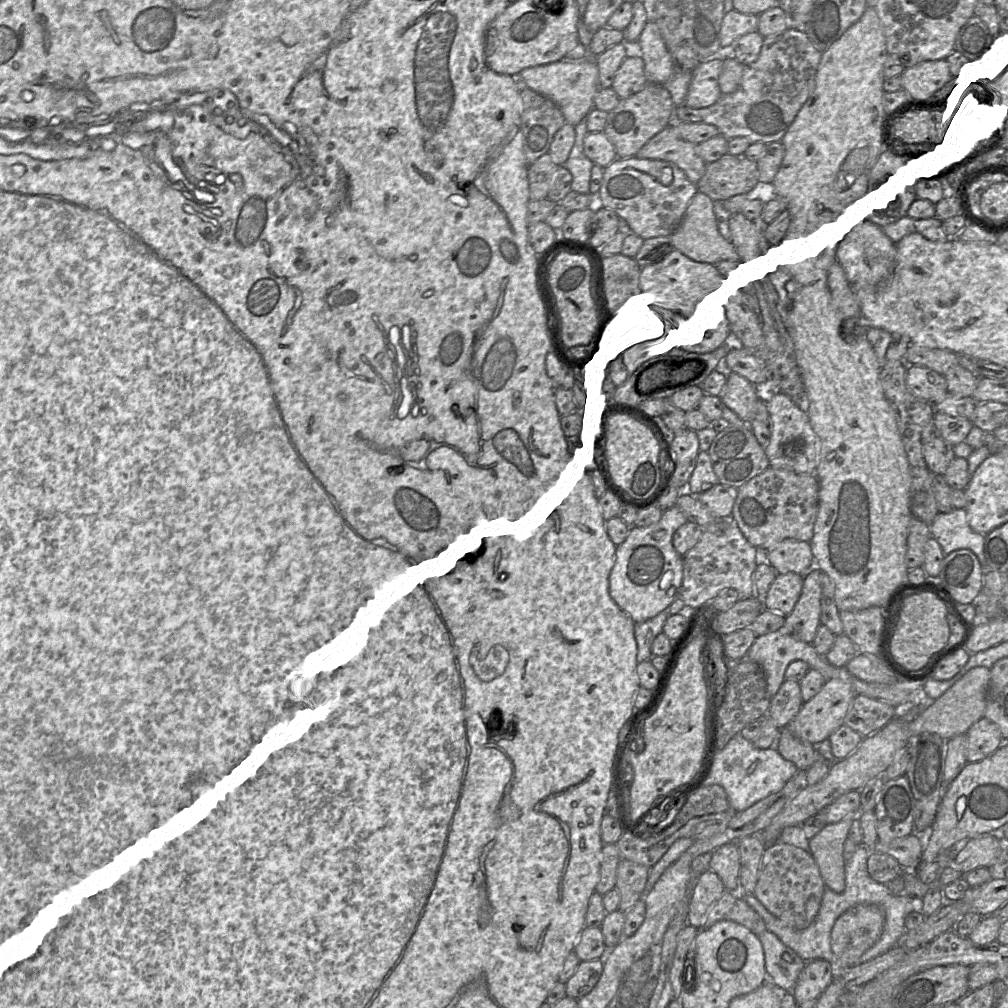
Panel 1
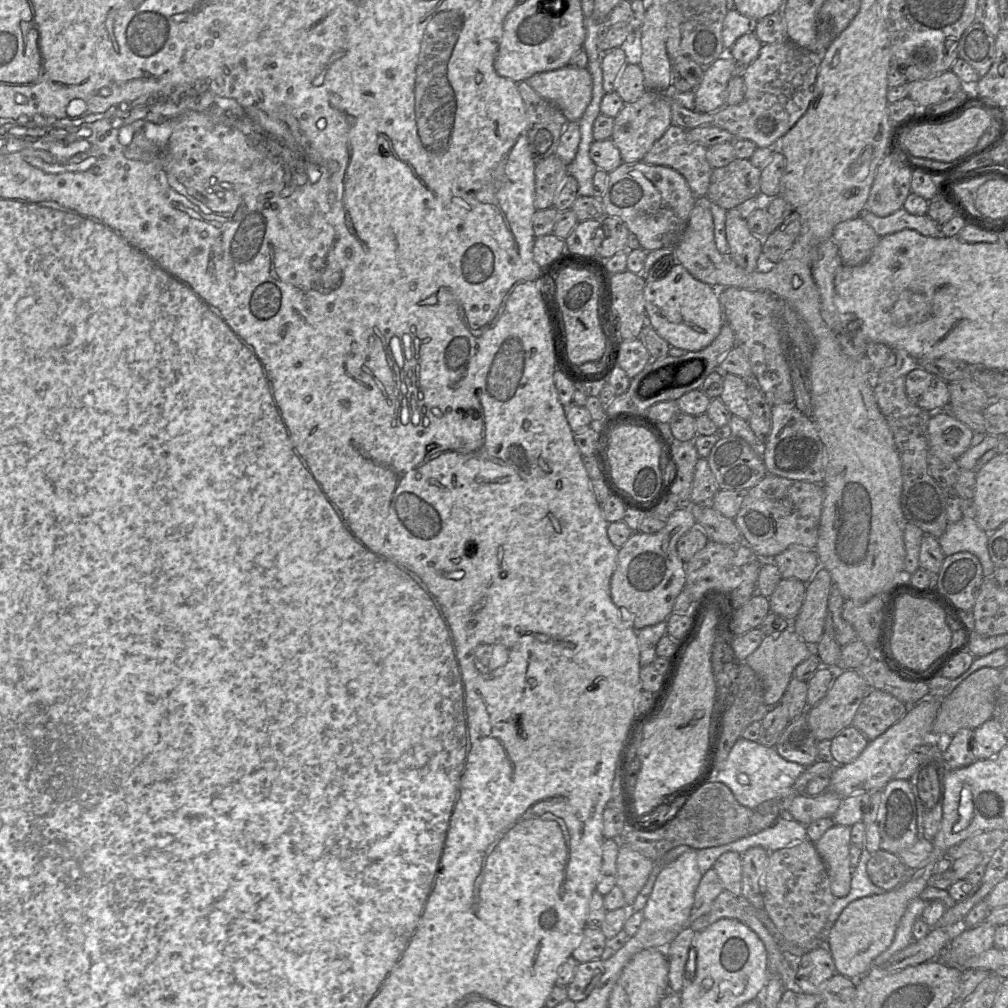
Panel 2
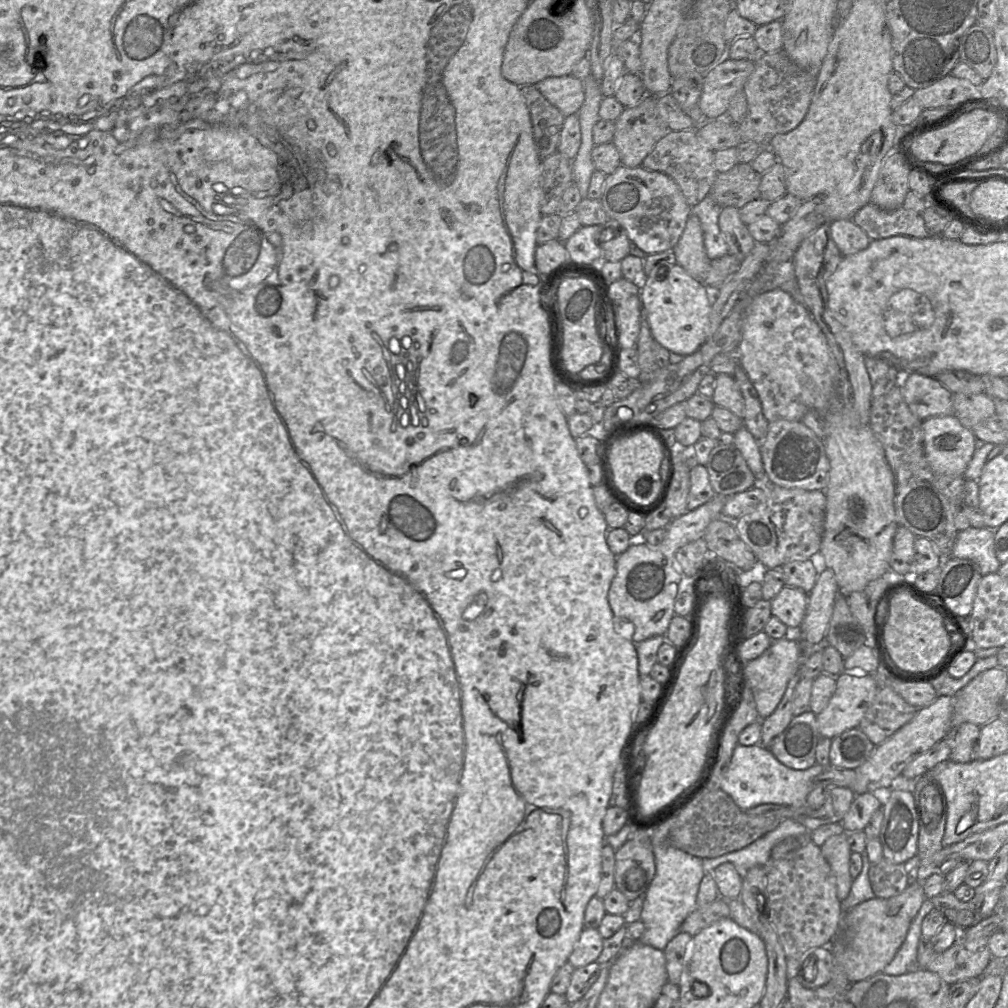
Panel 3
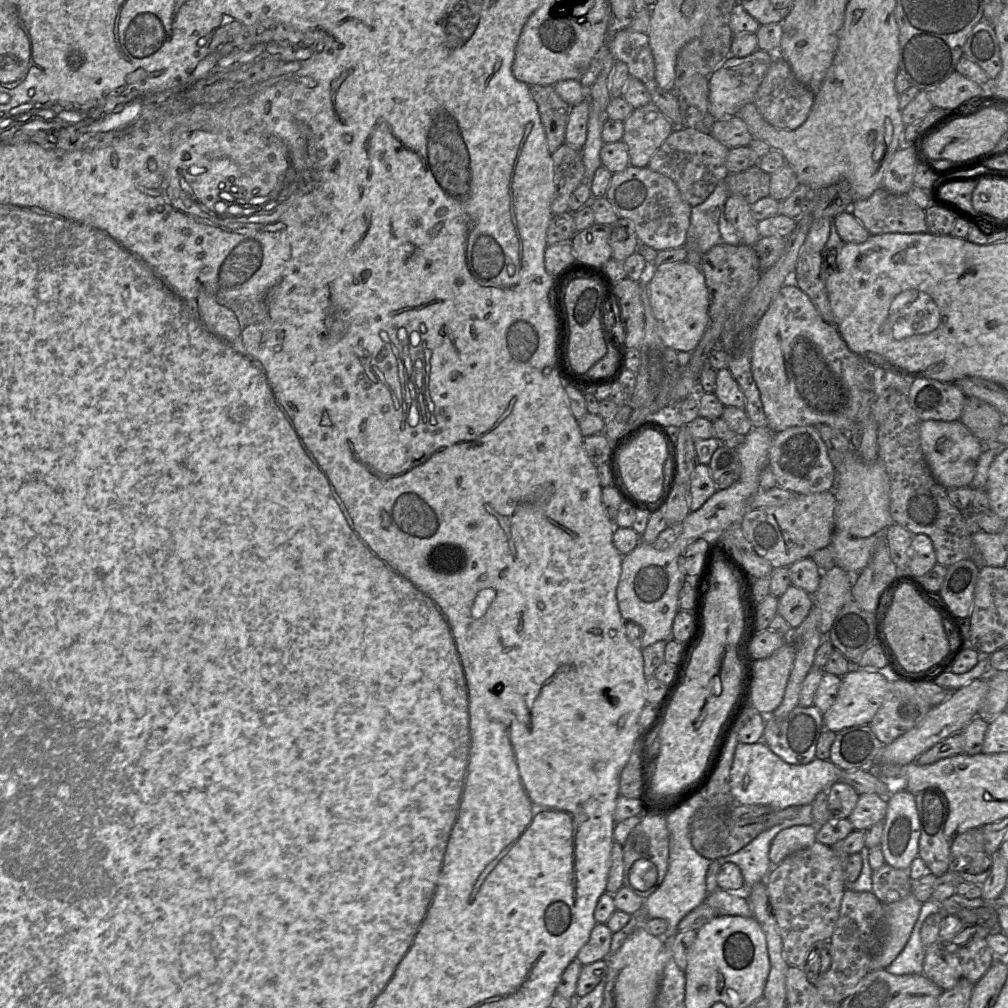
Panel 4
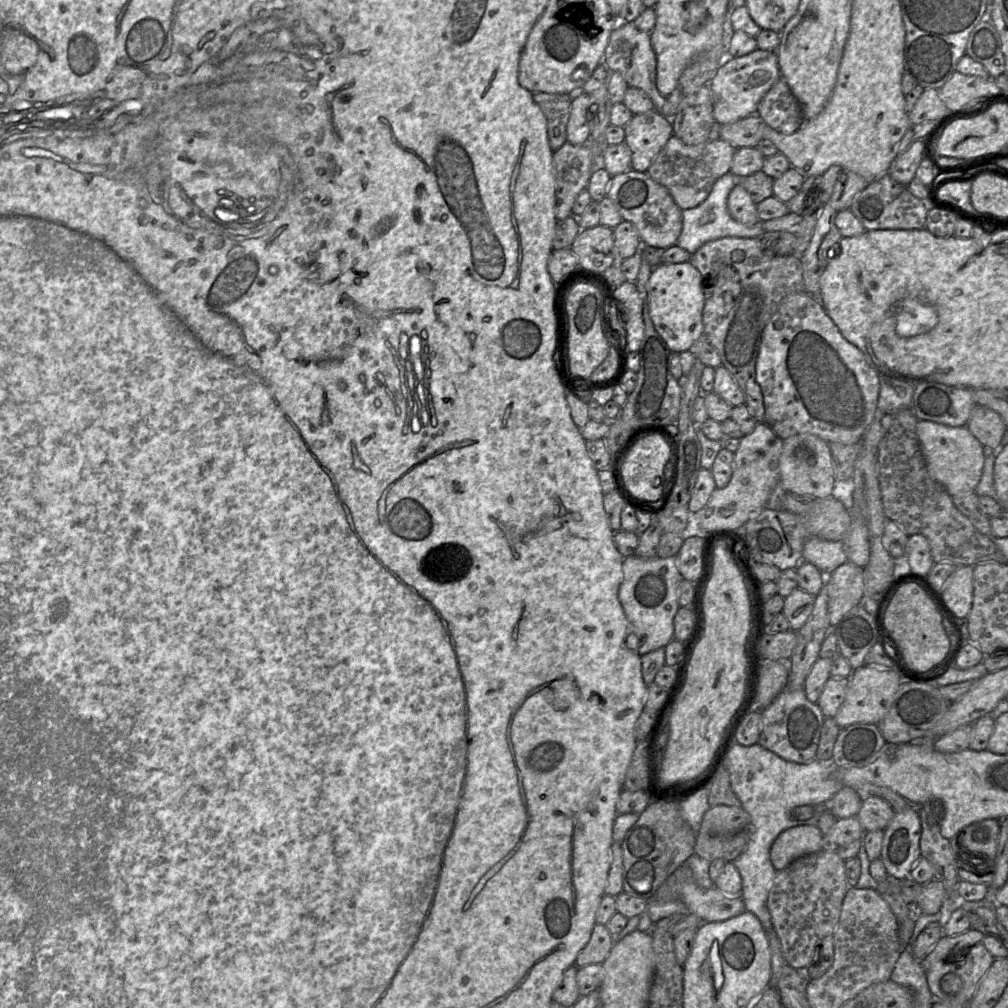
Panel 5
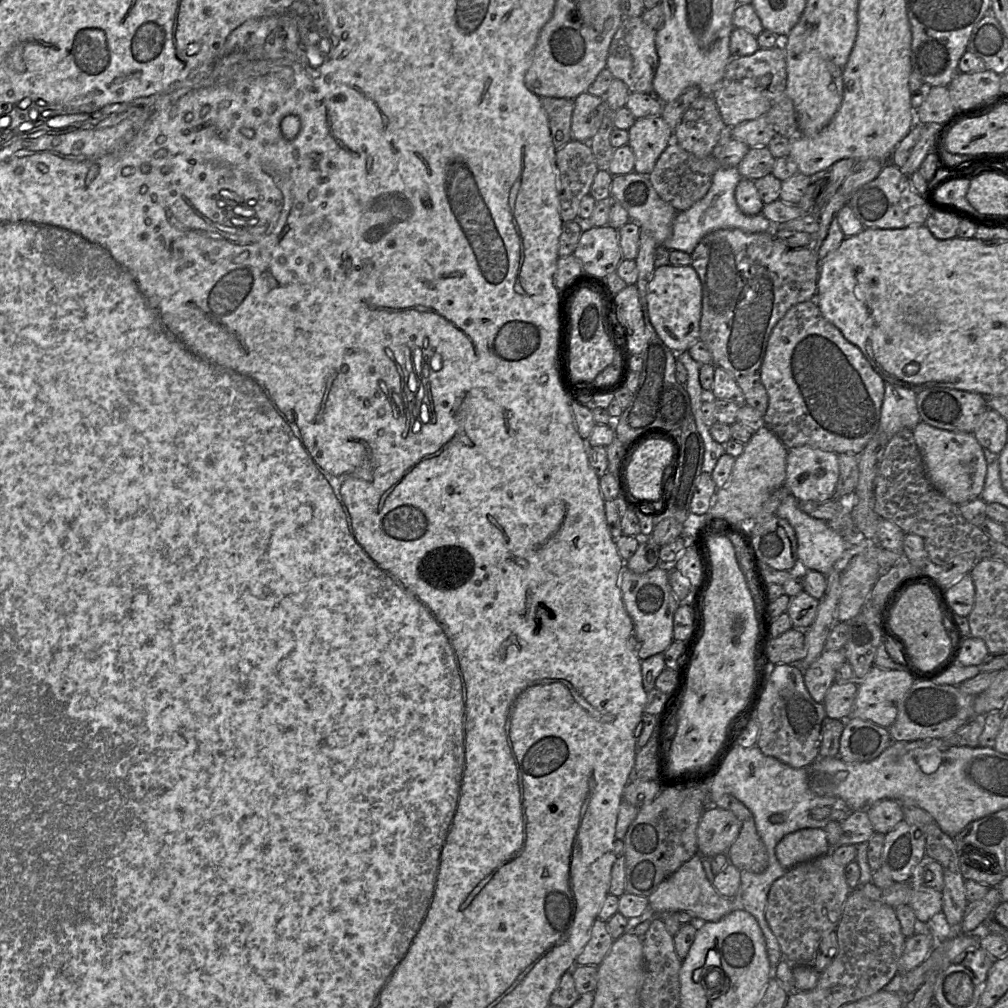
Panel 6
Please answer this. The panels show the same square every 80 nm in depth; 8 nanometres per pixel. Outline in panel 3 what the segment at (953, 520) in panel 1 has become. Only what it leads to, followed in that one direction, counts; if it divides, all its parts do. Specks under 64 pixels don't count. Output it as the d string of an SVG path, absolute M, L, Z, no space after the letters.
M969 527L957 533L951 557L968 559L979 567L982 576L997 573L1001 563L995 555L994 530Z

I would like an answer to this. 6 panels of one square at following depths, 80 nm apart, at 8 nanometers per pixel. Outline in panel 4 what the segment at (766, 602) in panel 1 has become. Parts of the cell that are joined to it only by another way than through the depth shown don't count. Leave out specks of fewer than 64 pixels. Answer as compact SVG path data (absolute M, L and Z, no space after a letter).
M791 585L778 598L777 614L781 615L792 629L796 629L807 617L813 605L811 595L802 588Z

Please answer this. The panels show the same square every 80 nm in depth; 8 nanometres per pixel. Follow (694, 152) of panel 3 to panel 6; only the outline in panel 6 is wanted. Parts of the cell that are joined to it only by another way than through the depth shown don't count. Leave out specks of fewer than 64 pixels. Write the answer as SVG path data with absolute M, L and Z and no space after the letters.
M731 139L722 148L719 157L711 155L706 158L697 158L684 150L676 141L672 141L658 158L649 174L649 179L661 199L680 212L692 207L707 194L713 175L719 168L737 167L749 150L750 147L745 143Z

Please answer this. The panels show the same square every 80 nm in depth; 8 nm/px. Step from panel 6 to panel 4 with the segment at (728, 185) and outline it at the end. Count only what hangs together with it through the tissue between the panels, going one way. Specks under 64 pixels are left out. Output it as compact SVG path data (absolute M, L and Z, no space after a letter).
M725 181L720 182L712 194L700 205L690 210L690 225L685 248L695 249L704 255L717 245L738 245L740 239L726 220L724 210L729 197Z

